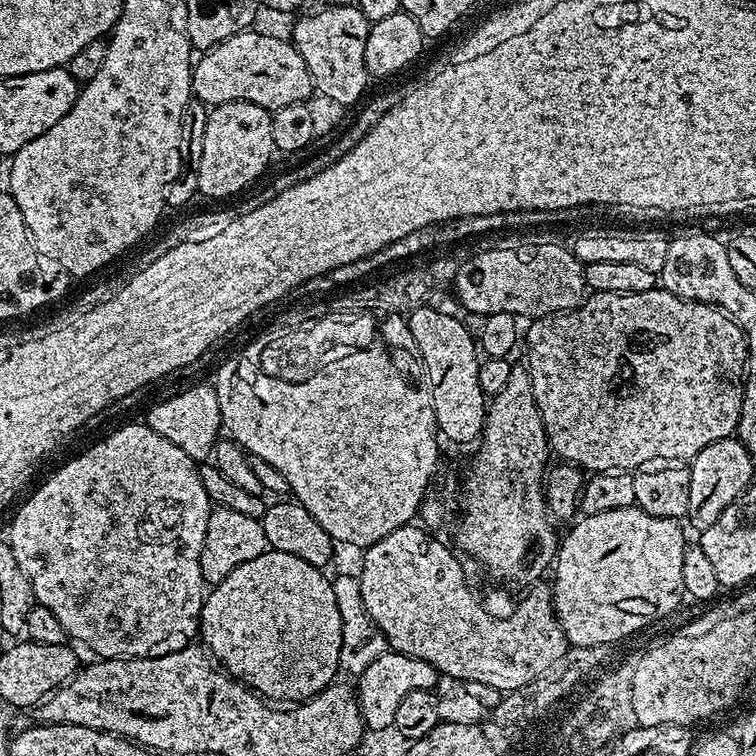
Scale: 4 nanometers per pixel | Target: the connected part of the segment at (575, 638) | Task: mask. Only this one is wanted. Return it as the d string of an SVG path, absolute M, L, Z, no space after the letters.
M633 506L630 508L619 508L618 510L606 510L602 514L594 514L593 516L581 515L576 522L577 524L565 536L563 533L562 539L559 541L554 561L556 581L550 584L550 595L552 606L556 613L556 620L560 623L560 628L564 632L564 637L568 639L569 645L578 647L610 646L610 644L618 643L619 640L626 639L627 636L634 635L635 632L642 631L647 624L652 624L655 620L660 620L663 616L668 616L675 610L676 595L681 595L683 589L682 564L683 552L686 547L684 532L680 529L682 527L681 521L651 516L643 512L641 508Z

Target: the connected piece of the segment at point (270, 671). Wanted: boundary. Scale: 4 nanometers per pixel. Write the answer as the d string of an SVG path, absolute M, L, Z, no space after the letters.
M267 551L230 570L204 597L198 636L211 659L265 701L307 702L337 679L342 622L325 573L294 554Z

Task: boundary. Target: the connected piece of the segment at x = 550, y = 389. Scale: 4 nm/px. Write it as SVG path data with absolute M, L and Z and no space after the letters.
M662 286L641 288L634 292L596 290L591 295L571 310L541 315L539 317L541 320L534 321L529 328L526 328L526 340L528 336L526 367L532 378L532 393L549 441L555 447L557 444L558 447L564 448L565 454L569 456L565 457L569 461L579 462L581 465L589 464L589 469L592 470L602 468L640 470L656 462L651 460L656 460L659 456L669 456L672 459L669 461L672 462L691 462L707 444L731 437L739 429L744 378L748 367L748 340L744 337L744 331L740 329L737 320L732 319L723 308L717 308L715 304L703 304L701 300L686 300L683 296L675 296L672 292L668 292Z

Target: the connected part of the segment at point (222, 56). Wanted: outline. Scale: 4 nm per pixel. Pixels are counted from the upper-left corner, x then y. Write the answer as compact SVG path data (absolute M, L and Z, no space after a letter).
M245 30L223 40L215 48L207 49L201 55L204 57L195 61L192 70L193 97L209 106L225 104L231 100L249 100L269 110L307 101L307 96L312 92L313 69L295 43L285 40L279 40L276 36L259 36L256 30Z

